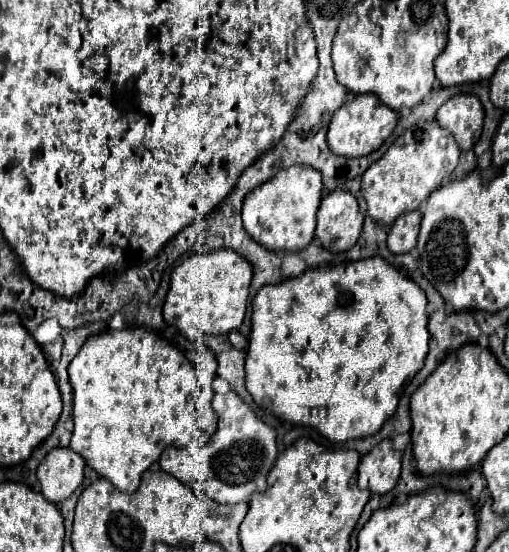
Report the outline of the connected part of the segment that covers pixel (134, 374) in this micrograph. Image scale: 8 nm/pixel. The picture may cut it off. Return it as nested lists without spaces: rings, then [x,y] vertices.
[[[124,327],[124,329],[118,329],[118,331],[106,331],[106,333],[100,333],[100,335],[94,335],[90,337],[84,347],[80,349],[80,353],[74,357],[74,361],[70,363],[70,381],[72,381],[72,393],[74,393],[74,411],[72,411],[72,419],[74,419],[74,431],[72,431],[72,441],[70,441],[70,449],[80,453],[84,457],[84,461],[100,475],[100,477],[106,477],[110,483],[114,483],[120,491],[126,491],[126,493],[134,493],[140,485],[140,477],[142,473],[154,463],[160,459],[162,451],[166,447],[178,447],[178,449],[186,449],[190,455],[192,455],[192,477],[194,477],[194,467],[196,467],[196,461],[194,461],[194,453],[200,451],[204,445],[201,445],[201,437],[197,440],[194,439],[196,435],[196,389],[198,389],[198,377],[194,375],[194,367],[190,361],[186,361],[184,353],[178,351],[174,345],[170,345],[166,339],[158,337],[154,331],[148,331],[146,327]]]

